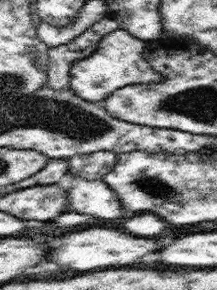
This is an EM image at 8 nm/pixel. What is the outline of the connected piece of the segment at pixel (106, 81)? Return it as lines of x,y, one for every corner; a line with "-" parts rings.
118,28
109,32
101,38
97,50
91,56
73,62
69,78
71,90
88,102
102,104
109,95
128,84
161,82
161,73
145,60
144,48
145,40
131,36
126,30

